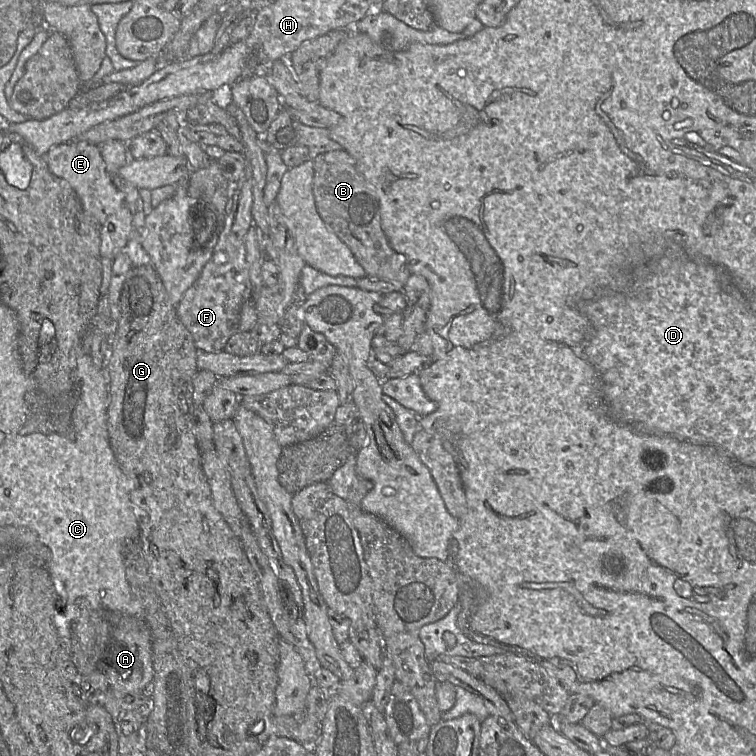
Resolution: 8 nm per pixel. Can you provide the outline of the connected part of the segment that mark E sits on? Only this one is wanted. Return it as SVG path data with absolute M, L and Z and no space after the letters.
M74 140L52 147L45 157L52 174L71 185L86 213L100 226L108 216L125 205L125 193L117 188L108 174L99 146Z

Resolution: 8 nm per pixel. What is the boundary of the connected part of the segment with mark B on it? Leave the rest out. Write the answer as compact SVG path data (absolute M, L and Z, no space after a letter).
M344 149L319 154L314 160L313 194L324 223L348 246L366 276L398 283L402 289L411 272L403 255L395 252L381 227L376 191L358 173L354 158Z

